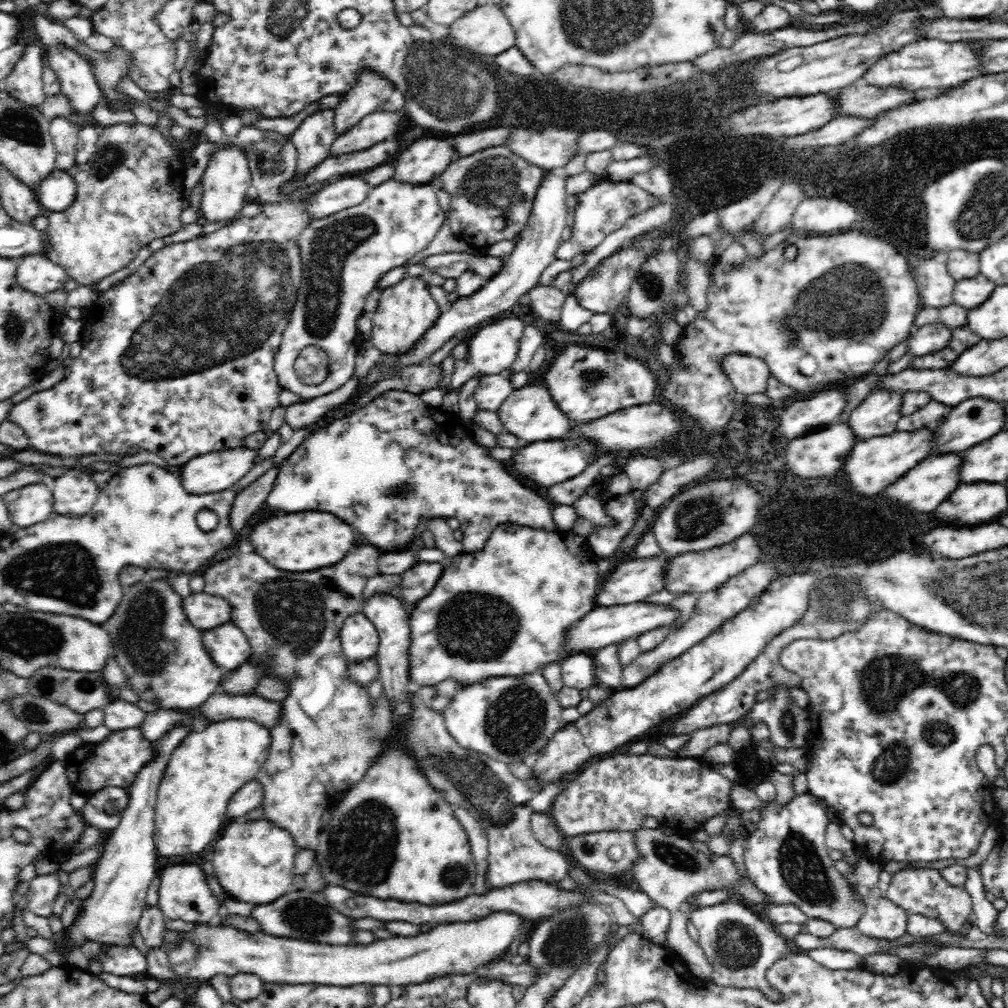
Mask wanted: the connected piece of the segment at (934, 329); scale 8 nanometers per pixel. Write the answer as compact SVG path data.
M936 323L915 328L907 340L905 352L913 358L918 358L942 350L948 346L950 334L952 330Z

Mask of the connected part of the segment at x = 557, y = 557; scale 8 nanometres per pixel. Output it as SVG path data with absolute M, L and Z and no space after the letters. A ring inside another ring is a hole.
M499 525L490 536L483 550L474 553L464 553L454 557L447 562L442 576L426 598L419 601L409 615L411 630L411 642L409 648L409 679L414 687L434 686L436 683L447 679L454 679L460 682L460 686L478 683L491 677L524 677L542 671L548 664L564 660L570 654L562 647L562 638L565 637L567 629L570 629L574 622L581 621L586 614L595 610L595 599L601 581L598 569L600 558L593 554L592 549L584 537L580 537L572 530L564 530L558 533L546 533L544 530L534 529L521 525Z

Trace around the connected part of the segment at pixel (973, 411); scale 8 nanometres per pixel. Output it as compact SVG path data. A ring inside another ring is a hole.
M971 398L951 408L938 423L930 427L930 455L942 453L960 453L983 440L992 438L1005 426L1004 402L985 398Z

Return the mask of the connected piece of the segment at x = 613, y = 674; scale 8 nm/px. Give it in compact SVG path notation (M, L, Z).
M608 645L598 649L593 661L597 685L612 691L621 685L623 667L618 659L618 645Z

